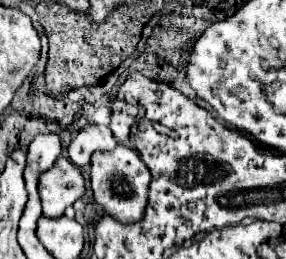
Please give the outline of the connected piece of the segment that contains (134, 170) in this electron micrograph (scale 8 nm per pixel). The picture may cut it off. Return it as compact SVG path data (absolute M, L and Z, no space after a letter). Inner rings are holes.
M118 143L114 151L94 151L90 159L90 183L94 191L94 201L104 207L106 213L124 223L136 223L144 215L146 195L150 183L150 171L136 151Z

